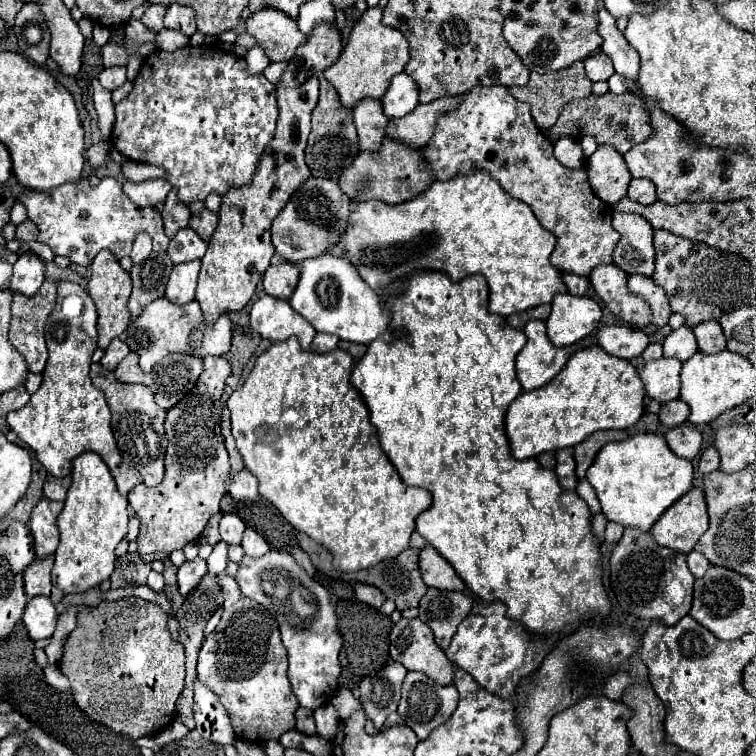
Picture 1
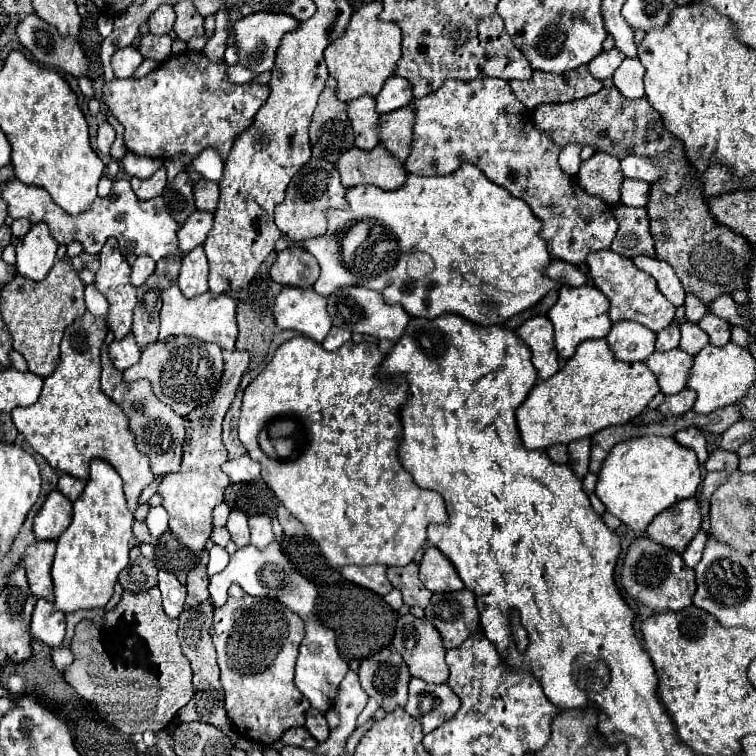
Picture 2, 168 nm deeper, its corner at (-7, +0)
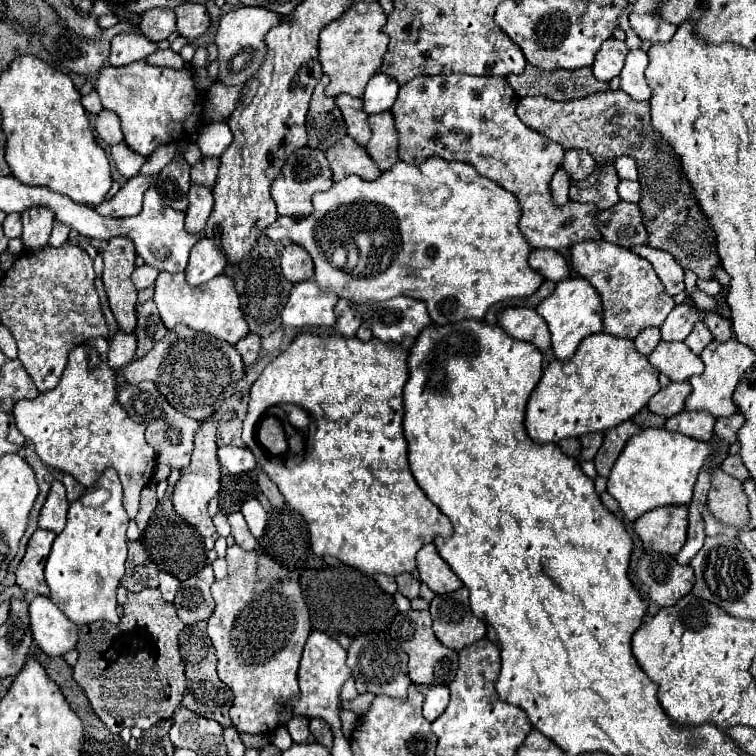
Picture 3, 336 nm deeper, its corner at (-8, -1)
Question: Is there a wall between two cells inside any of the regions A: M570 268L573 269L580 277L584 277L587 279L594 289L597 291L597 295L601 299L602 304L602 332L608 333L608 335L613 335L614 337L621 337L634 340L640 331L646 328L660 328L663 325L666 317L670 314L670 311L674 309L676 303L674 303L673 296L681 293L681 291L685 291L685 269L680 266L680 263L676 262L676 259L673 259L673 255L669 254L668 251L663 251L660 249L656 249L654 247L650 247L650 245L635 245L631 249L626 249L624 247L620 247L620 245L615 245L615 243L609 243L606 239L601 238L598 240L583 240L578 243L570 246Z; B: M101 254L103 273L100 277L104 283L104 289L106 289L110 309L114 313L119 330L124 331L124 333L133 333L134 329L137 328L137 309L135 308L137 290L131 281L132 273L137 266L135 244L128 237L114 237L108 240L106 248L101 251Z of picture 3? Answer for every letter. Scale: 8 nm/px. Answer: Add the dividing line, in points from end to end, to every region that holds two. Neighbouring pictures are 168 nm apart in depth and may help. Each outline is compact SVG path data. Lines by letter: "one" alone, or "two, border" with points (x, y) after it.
A: two, border (630, 250), (639, 254), (651, 264), (664, 289), (672, 296)
B: one

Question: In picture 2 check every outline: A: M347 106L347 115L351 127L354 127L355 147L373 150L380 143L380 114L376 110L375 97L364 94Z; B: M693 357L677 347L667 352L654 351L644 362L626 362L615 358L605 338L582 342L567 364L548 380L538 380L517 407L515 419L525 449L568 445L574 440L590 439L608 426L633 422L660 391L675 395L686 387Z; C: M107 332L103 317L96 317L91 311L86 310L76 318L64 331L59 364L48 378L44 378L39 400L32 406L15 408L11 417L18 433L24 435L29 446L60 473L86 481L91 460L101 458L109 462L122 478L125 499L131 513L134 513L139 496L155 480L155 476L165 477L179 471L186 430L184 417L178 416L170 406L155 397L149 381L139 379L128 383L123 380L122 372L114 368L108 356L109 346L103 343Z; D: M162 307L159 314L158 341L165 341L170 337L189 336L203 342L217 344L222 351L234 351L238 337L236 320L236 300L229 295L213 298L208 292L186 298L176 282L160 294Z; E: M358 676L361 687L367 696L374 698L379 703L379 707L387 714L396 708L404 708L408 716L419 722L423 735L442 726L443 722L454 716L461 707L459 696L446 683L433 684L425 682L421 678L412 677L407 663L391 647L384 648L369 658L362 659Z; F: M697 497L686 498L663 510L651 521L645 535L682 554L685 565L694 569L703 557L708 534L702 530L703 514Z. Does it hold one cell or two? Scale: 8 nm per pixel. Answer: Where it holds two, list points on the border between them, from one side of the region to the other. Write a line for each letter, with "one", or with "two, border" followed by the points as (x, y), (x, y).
A: one
B: two, border (644, 361), (644, 364), (656, 377), (660, 390)
C: two, border (103, 344), (99, 351), (101, 390), (122, 409), (135, 446), (148, 459), (154, 476)
D: one
E: two, border (412, 677), (407, 684), (407, 701), (404, 707)
F: two, border (701, 529), (685, 547), (682, 555)

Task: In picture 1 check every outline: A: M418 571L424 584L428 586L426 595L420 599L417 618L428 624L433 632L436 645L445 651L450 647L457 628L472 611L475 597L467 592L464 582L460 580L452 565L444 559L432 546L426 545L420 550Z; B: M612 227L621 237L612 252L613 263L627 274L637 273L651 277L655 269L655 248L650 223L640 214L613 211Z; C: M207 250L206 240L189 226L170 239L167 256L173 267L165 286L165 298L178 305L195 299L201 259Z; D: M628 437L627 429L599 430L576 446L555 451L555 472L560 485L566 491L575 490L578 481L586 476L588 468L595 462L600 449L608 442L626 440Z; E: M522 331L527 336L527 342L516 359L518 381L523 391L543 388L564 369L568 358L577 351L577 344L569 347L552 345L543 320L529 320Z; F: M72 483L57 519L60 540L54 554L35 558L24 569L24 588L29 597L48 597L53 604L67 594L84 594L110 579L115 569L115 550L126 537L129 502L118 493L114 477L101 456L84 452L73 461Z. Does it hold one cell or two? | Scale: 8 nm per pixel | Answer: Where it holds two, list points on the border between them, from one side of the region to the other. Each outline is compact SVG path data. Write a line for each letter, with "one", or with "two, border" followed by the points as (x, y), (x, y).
A: two, border (429, 587), (448, 590), (466, 591)
B: one
C: two, border (200, 259), (197, 258), (173, 265)
D: two, border (573, 447), (574, 471), (579, 479)
E: one
F: two, border (53, 554), (50, 578), (65, 594)

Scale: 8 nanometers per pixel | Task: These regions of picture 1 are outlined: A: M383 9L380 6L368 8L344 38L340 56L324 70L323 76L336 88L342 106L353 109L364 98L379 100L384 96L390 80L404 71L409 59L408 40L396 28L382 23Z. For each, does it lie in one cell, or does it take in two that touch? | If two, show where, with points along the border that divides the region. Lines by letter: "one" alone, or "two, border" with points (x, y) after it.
A: one

